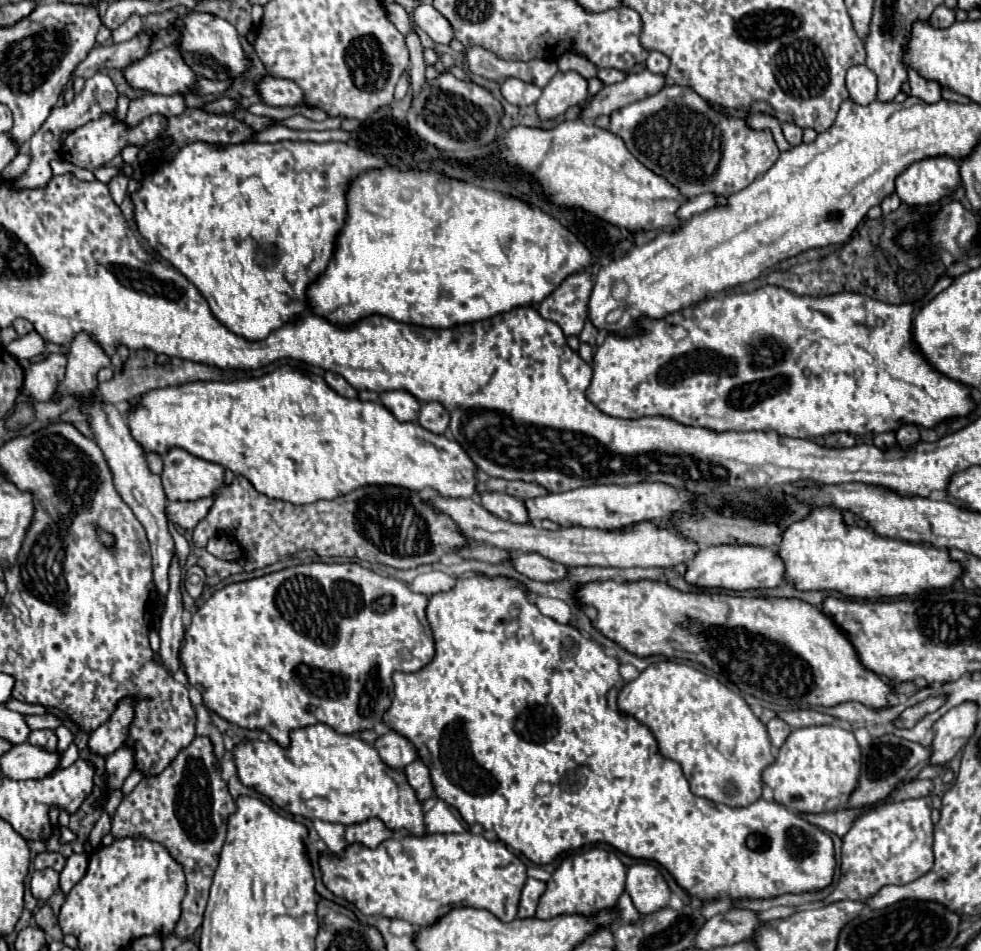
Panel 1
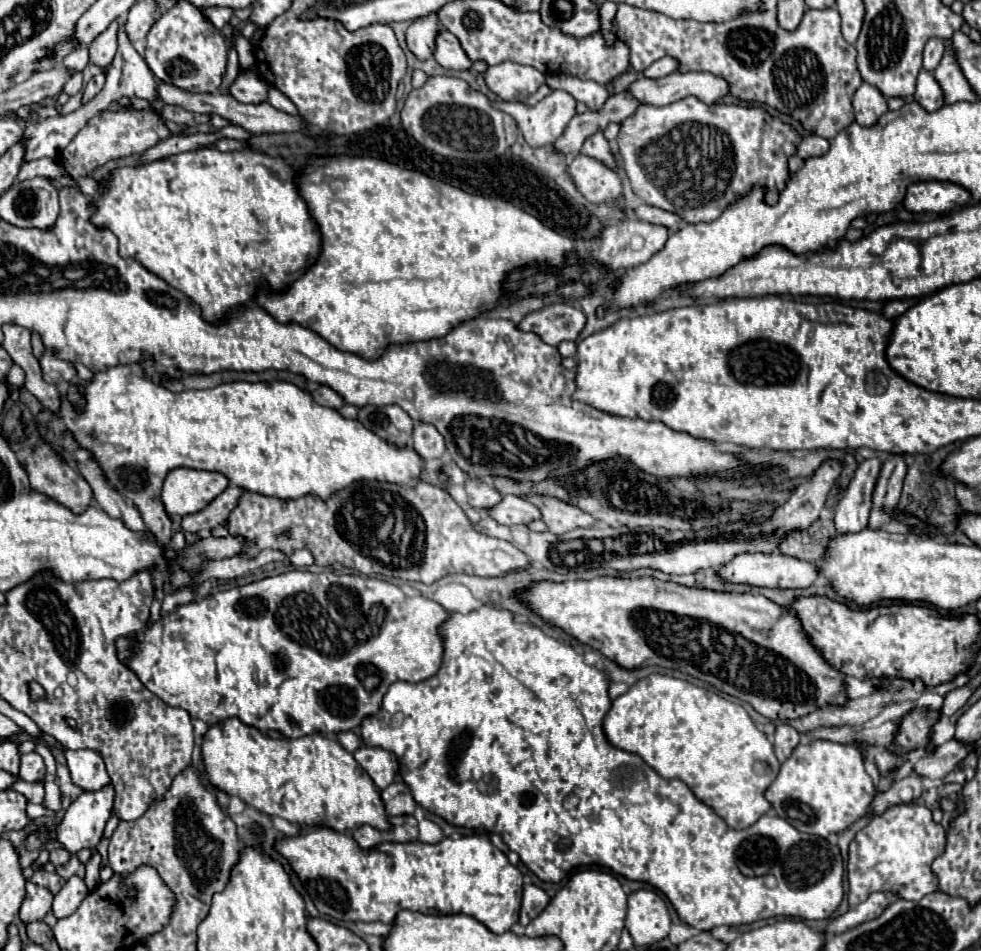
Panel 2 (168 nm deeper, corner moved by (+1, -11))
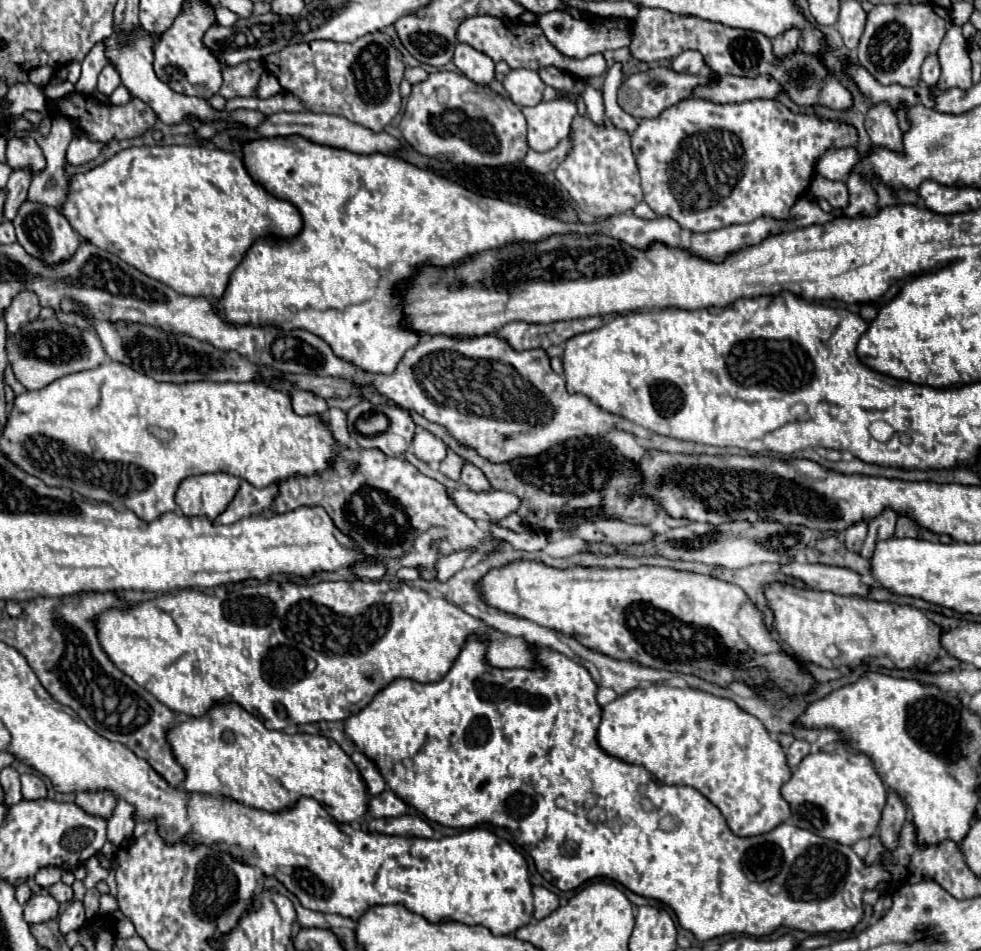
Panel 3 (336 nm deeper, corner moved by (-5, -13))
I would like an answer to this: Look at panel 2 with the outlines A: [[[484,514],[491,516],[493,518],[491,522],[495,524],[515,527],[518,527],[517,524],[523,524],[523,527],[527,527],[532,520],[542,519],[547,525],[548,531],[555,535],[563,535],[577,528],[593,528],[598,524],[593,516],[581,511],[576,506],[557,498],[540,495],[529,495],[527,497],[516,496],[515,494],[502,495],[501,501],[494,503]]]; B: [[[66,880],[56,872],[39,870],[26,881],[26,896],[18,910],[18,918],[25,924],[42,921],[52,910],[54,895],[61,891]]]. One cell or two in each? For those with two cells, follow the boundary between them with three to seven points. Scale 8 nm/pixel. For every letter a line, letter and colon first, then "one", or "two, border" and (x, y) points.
A: two, border (525, 499), (528, 499), (539, 510), (542, 518)
B: two, border (30, 881), (32, 880), (38, 885), (45, 887), (54, 894)

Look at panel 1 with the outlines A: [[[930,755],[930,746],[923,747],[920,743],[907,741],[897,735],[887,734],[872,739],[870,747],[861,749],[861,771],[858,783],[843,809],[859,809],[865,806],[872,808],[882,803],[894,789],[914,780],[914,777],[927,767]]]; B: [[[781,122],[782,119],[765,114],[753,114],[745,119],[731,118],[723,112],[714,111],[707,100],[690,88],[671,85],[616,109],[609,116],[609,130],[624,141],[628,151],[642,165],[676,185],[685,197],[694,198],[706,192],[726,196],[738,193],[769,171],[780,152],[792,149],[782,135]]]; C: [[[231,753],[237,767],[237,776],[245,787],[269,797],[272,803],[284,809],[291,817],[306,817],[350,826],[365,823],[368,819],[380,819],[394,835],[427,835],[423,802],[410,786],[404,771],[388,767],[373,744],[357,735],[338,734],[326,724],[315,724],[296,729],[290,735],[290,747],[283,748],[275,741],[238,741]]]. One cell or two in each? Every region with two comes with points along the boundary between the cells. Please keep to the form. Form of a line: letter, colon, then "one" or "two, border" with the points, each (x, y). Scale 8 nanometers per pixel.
A: one
B: two, border (745, 119), (744, 122), (754, 130), (767, 129), (781, 151)
C: one

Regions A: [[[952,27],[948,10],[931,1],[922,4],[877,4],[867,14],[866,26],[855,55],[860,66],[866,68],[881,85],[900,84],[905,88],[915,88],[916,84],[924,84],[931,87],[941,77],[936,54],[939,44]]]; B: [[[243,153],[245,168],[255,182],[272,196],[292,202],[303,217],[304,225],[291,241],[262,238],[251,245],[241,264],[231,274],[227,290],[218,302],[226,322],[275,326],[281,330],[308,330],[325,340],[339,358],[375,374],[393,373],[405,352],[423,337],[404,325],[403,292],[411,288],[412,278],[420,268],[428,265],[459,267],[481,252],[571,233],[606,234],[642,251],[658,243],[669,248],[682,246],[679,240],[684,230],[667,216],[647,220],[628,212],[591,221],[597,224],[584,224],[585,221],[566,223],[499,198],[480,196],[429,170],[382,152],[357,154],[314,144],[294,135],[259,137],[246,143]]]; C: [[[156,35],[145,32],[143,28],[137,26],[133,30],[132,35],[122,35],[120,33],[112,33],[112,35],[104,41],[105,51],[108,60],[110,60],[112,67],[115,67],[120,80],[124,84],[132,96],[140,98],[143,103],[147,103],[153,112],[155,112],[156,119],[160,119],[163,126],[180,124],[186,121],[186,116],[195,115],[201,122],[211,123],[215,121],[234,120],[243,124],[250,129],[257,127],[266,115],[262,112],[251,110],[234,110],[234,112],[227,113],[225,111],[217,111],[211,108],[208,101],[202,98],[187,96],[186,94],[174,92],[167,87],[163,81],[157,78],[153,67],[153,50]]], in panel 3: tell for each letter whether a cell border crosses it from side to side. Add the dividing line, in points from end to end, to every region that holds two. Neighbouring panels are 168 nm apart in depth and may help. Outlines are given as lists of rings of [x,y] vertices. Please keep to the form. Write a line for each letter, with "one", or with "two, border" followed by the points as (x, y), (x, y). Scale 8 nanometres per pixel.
A: two, border (935, 53), (930, 53), (920, 65), (919, 80), (921, 83)
B: one
C: one

